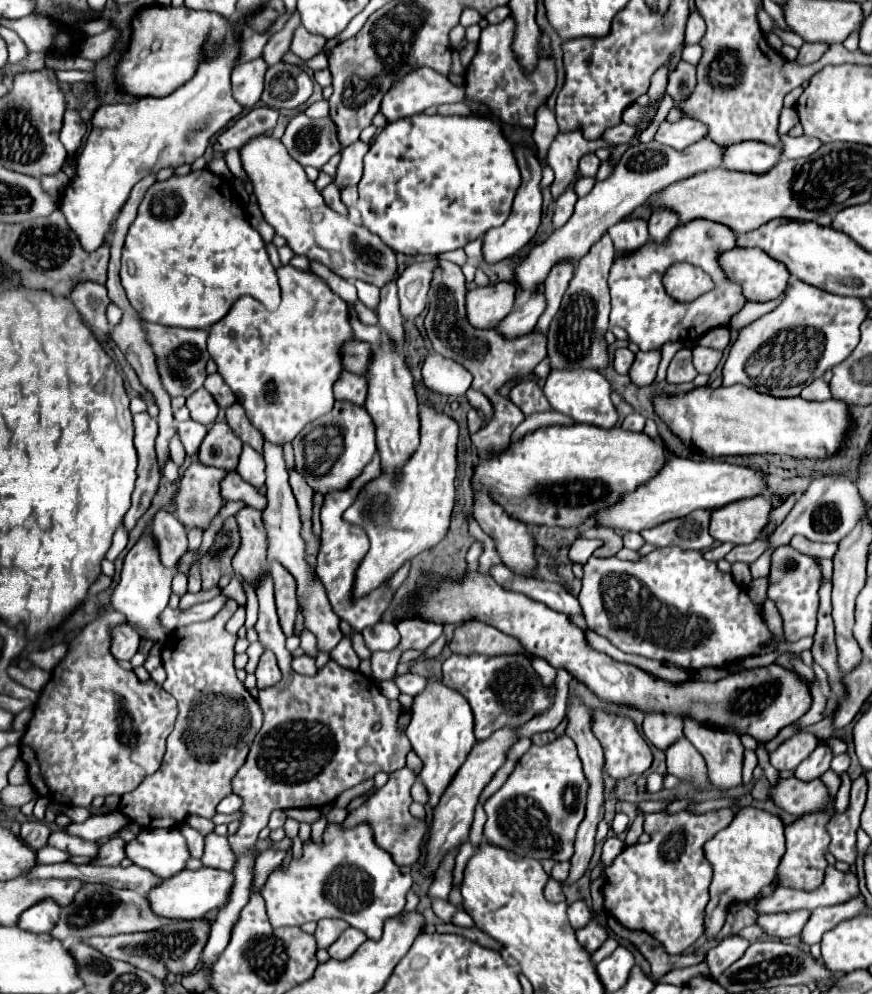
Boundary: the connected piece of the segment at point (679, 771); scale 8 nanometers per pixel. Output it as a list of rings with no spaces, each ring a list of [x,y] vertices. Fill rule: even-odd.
[[[685,738],[679,740],[679,744],[673,744],[671,748],[667,748],[665,754],[667,754],[667,772],[671,776],[685,780],[699,790],[709,788],[705,760],[689,740]]]

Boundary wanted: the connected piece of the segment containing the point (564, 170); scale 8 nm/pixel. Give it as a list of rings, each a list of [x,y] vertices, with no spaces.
[[[579,128],[571,132],[559,132],[555,136],[547,152],[547,164],[555,170],[555,180],[551,184],[551,194],[555,198],[565,192],[567,184],[577,174],[579,158],[583,154],[594,153],[597,148],[611,149],[611,146],[604,140],[585,140]]]

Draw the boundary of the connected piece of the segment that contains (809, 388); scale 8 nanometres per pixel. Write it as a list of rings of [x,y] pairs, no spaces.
[[[821,378],[813,380],[811,384],[807,384],[801,392],[801,398],[805,400],[831,400],[831,390],[829,390],[829,384],[823,382]]]

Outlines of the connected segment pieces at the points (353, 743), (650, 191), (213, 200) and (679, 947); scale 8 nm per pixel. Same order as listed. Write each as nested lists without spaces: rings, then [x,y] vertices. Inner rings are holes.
[[[267,576],[259,584],[257,598],[259,598],[259,620],[255,624],[255,630],[259,634],[259,642],[277,656],[279,668],[283,672],[283,680],[279,686],[265,688],[259,692],[257,700],[259,700],[259,706],[263,710],[263,726],[257,732],[255,740],[251,742],[251,750],[249,750],[245,764],[239,768],[239,772],[231,780],[233,794],[241,796],[241,800],[243,800],[241,810],[239,810],[243,814],[239,830],[233,836],[229,836],[229,844],[231,844],[231,850],[235,854],[235,866],[231,870],[233,886],[229,890],[227,904],[223,908],[219,908],[219,912],[217,912],[217,918],[211,926],[209,942],[201,954],[201,970],[203,972],[209,972],[213,968],[213,964],[219,960],[221,952],[227,948],[229,938],[231,938],[231,930],[239,920],[239,912],[249,902],[249,888],[253,882],[253,862],[255,862],[253,846],[257,842],[257,834],[267,826],[271,812],[275,808],[319,808],[323,804],[329,804],[343,790],[363,782],[365,778],[373,778],[377,772],[391,774],[391,772],[403,768],[405,756],[411,750],[411,744],[409,744],[405,732],[401,732],[401,728],[399,728],[399,718],[401,718],[403,706],[397,700],[387,700],[379,692],[379,686],[369,676],[365,678],[361,672],[347,670],[347,668],[339,666],[335,660],[329,660],[323,666],[323,670],[319,670],[315,676],[299,676],[291,668],[291,654],[285,648],[285,634],[279,626],[279,618],[275,612],[271,576]],[[375,722],[381,724],[381,728],[377,732],[373,732]]]
[[[701,138],[699,142],[691,144],[685,150],[675,150],[671,146],[663,146],[655,140],[649,142],[649,144],[639,144],[639,146],[629,148],[621,156],[613,174],[607,180],[597,182],[587,196],[577,200],[573,216],[567,220],[567,224],[563,228],[555,230],[545,240],[545,244],[535,246],[531,250],[531,254],[517,266],[517,270],[515,270],[517,282],[521,284],[523,290],[533,292],[535,288],[539,288],[545,282],[549,268],[553,268],[559,260],[563,260],[563,258],[579,260],[581,256],[587,254],[587,250],[597,240],[601,240],[601,236],[607,234],[609,226],[621,222],[637,206],[645,204],[653,194],[661,192],[663,188],[667,188],[669,184],[673,184],[677,180],[693,176],[695,172],[721,168],[723,166],[723,154],[725,154],[725,146],[713,142],[711,138]]]
[[[197,170],[187,176],[171,176],[165,182],[155,182],[147,190],[125,238],[121,284],[135,312],[139,312],[143,320],[163,326],[209,328],[229,312],[239,296],[245,294],[263,302],[267,310],[275,310],[281,300],[277,274],[265,252],[263,238],[249,224],[227,180],[207,170]]]
[[[717,810],[717,812],[705,812],[705,814],[693,814],[693,812],[657,812],[657,814],[645,814],[645,822],[649,822],[649,836],[651,840],[647,844],[635,844],[627,846],[611,866],[605,868],[605,910],[619,920],[625,928],[631,930],[645,930],[651,936],[659,938],[669,954],[683,954],[699,936],[705,932],[705,906],[709,902],[709,884],[713,876],[713,868],[705,858],[703,844],[717,834],[719,830],[727,828],[733,820],[733,810]]]

